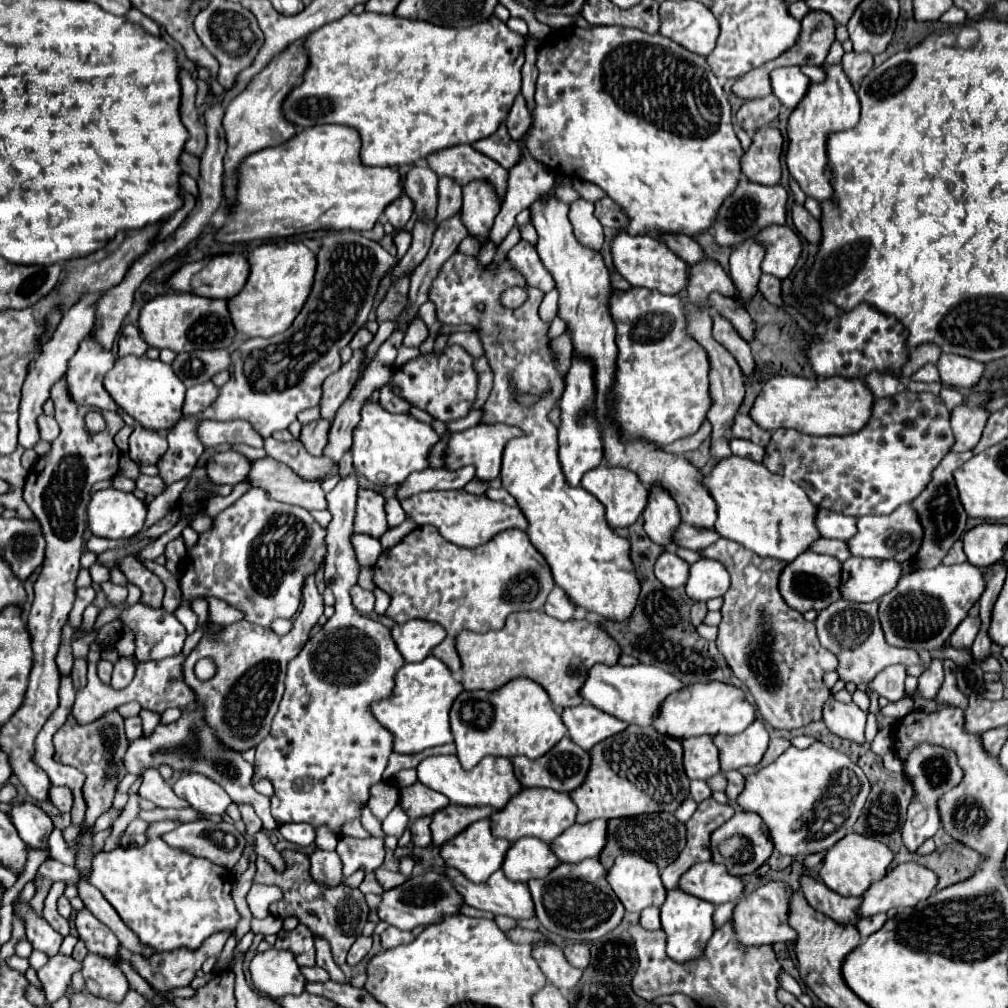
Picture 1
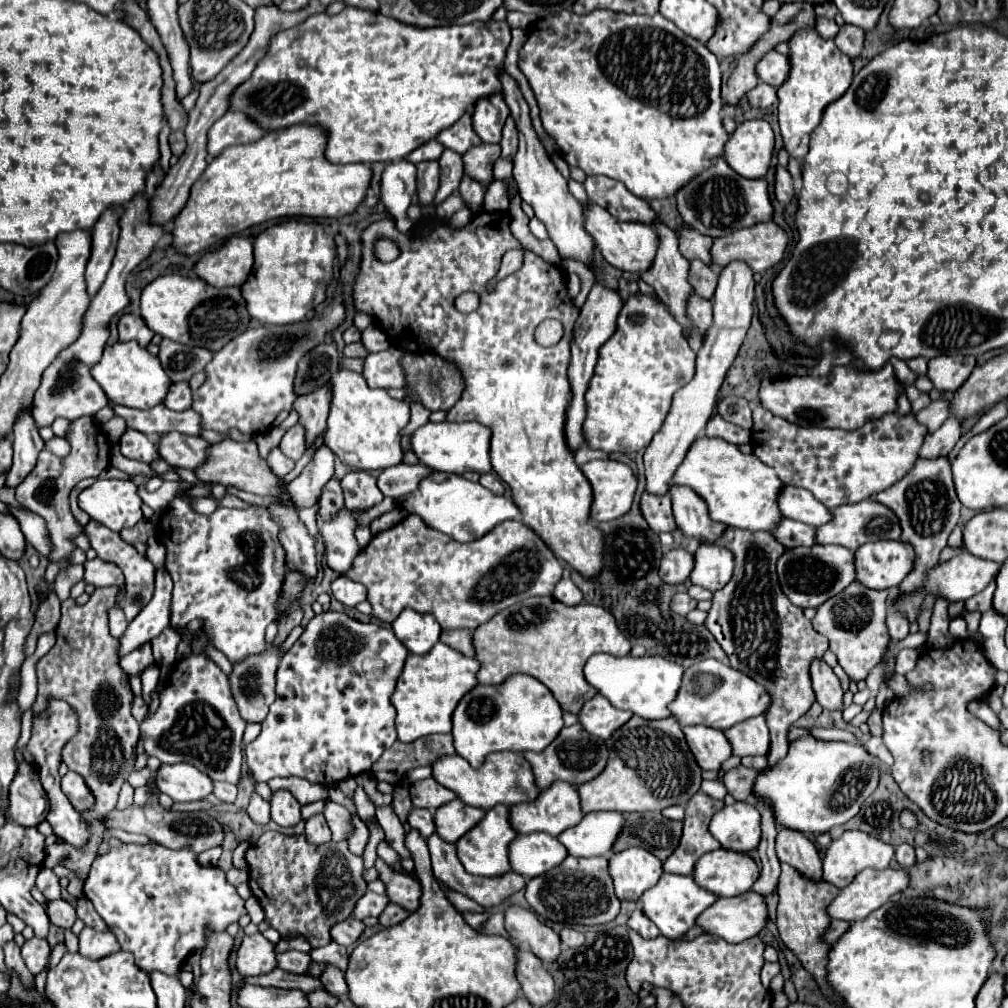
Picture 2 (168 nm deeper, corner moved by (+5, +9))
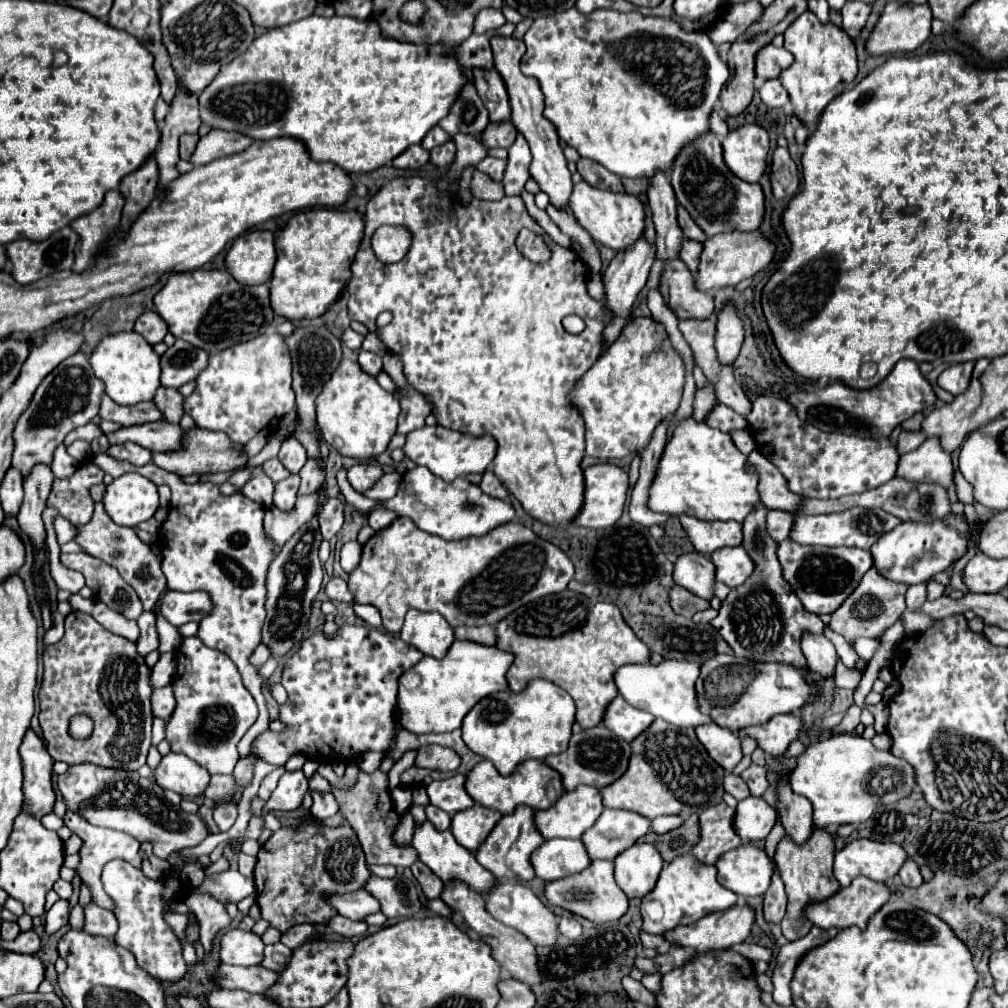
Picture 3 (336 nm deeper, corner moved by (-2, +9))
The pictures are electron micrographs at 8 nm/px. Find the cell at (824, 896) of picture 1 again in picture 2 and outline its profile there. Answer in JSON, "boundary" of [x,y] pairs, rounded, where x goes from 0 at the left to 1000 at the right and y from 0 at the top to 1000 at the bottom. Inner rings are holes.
{"boundary":[[[773,823],[771,827],[771,849],[775,855],[787,859],[795,869],[814,875],[814,851],[811,847],[809,837],[795,825],[789,823]]]}

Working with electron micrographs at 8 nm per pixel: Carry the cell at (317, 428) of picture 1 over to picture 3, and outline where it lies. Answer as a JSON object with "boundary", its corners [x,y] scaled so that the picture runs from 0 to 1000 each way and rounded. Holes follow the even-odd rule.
{"boundary":[[[286,435],[280,444],[278,444],[278,450],[276,450],[278,458],[282,460],[284,466],[288,468],[298,468],[300,462],[304,460],[304,450],[302,450],[302,444],[298,442],[298,438],[292,438],[292,435]]]}

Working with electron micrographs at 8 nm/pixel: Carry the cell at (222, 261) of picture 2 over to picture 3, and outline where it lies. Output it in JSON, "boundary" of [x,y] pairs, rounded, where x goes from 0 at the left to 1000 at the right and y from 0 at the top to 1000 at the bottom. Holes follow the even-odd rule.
{"boundary":[[[250,228],[234,236],[224,252],[224,264],[236,280],[262,282],[270,276],[274,260],[272,230]]]}

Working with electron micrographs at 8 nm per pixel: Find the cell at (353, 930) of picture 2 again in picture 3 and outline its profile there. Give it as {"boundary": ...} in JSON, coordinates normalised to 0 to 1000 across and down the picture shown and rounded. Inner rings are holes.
{"boundary":[[[337,907],[329,909],[327,915],[325,915],[325,921],[337,929],[343,929],[343,931],[357,931],[363,927],[363,921],[365,917],[361,913],[345,913]]]}

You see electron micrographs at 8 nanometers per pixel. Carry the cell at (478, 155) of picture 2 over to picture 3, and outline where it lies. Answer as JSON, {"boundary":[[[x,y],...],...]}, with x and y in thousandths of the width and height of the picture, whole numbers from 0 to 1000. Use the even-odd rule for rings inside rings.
{"boundary":[[[486,121],[480,133],[476,133],[476,139],[484,147],[504,147],[512,139],[512,133],[514,129],[508,121]]]}

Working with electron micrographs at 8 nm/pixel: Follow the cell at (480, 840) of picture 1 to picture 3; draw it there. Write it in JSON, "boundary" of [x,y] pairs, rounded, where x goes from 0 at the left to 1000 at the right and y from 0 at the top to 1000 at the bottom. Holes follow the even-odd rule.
{"boundary":[[[514,800],[510,808],[500,810],[496,813],[496,819],[492,819],[492,823],[488,823],[486,831],[472,845],[472,853],[482,863],[486,863],[492,871],[524,875],[532,869],[532,865],[528,861],[528,855],[526,855],[526,849],[538,835],[540,835],[540,831],[530,817],[530,804],[526,800]]]}

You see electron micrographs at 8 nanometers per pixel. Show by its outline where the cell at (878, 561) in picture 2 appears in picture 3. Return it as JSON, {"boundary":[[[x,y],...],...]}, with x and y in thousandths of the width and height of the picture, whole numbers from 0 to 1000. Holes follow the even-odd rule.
{"boundary":[[[942,508],[938,514],[929,518],[893,518],[881,530],[877,530],[865,544],[867,562],[879,573],[897,579],[913,579],[927,573],[931,567],[937,567],[948,556],[960,548],[960,538],[966,528],[972,528],[974,520],[960,520],[958,512]]]}

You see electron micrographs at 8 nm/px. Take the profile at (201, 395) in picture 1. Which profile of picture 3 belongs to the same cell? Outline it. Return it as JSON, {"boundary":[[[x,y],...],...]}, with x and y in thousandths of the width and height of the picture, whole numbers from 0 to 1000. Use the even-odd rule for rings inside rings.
{"boundary":[[[157,385],[153,391],[153,401],[161,409],[163,417],[169,421],[177,421],[183,407],[181,407],[181,391],[171,385]]]}

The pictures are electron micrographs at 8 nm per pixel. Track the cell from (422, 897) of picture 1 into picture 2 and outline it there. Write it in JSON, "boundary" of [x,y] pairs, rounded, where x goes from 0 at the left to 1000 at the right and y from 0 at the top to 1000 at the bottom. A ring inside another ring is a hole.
{"boundary":[[[364,885],[352,899],[352,905],[350,905],[350,911],[364,911],[364,909],[378,909],[378,905],[384,901],[386,897],[386,891],[384,889],[376,889],[376,887],[370,887],[370,885]]]}

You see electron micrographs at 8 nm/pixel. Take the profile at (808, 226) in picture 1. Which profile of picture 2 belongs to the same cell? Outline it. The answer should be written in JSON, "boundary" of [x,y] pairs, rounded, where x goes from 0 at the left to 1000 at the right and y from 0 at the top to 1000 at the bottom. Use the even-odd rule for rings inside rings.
{"boundary":[[[771,165],[769,194],[771,194],[771,198],[773,198],[777,204],[781,204],[781,202],[789,196],[789,190],[787,190],[787,177],[785,177],[785,173],[781,171],[781,167],[777,167],[777,165]]]}

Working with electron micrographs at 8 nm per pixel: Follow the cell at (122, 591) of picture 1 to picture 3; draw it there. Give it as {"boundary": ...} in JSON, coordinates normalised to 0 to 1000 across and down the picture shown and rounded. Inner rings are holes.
{"boundary":[[[69,607],[65,629],[56,641],[44,643],[44,673],[38,685],[39,717],[46,742],[54,754],[65,758],[91,756],[121,764],[137,764],[151,738],[151,679],[149,663],[137,649],[135,639],[107,627],[91,611]],[[75,708],[85,708],[93,716],[87,732],[75,734],[67,728],[67,716]]]}

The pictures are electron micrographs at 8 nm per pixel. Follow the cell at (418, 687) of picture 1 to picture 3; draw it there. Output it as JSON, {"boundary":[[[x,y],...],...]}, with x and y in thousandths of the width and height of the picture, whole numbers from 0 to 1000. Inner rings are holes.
{"boundary":[[[452,635],[450,641],[438,655],[421,651],[409,667],[417,669],[417,681],[403,683],[397,679],[395,696],[399,702],[397,718],[413,728],[437,728],[448,726],[458,720],[460,710],[470,702],[472,696],[482,692],[484,688],[504,685],[502,667],[510,657],[510,649],[496,645],[492,641],[474,639],[468,635]]]}

